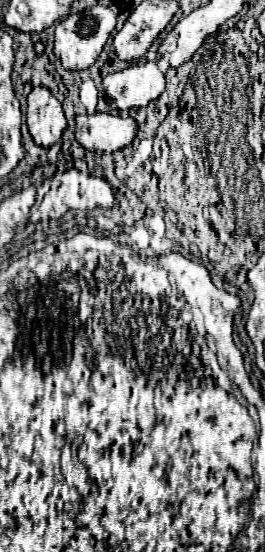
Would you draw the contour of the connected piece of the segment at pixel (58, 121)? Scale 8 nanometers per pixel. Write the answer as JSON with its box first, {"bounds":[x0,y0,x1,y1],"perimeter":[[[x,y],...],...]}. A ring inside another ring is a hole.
{"bounds":[28,86,66,148],"perimeter":[[[36,86],[28,94],[28,130],[36,144],[48,148],[62,138],[66,116],[60,100],[44,86]]]}

